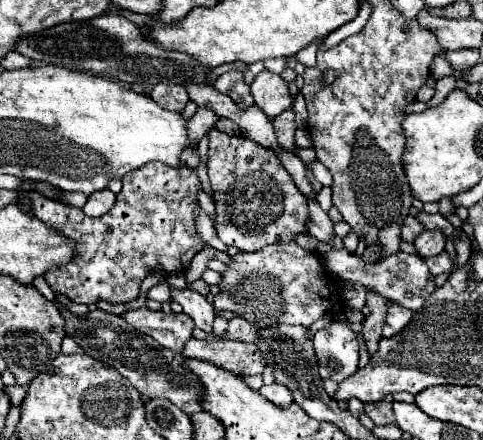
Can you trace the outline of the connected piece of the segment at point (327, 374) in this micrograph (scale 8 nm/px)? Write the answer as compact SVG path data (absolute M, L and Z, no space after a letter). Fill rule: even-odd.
M327 324L315 334L313 348L319 364L319 376L323 380L329 378L341 382L357 372L359 340L347 324Z

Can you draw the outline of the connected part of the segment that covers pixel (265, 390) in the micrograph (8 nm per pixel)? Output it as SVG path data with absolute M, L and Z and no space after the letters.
M269 384L269 386L261 386L259 390L265 398L269 398L273 404L281 406L281 408L287 408L291 402L293 402L293 396L289 392L287 386L281 386L281 384Z

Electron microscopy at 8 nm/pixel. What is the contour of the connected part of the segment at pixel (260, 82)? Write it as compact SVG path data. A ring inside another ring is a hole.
M269 70L257 74L251 84L251 96L255 100L255 106L261 108L269 118L279 116L293 104L293 98L287 90L287 82Z

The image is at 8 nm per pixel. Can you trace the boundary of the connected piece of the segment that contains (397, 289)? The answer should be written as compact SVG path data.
M331 250L325 256L325 266L327 272L339 280L355 282L361 284L367 290L375 290L379 296L385 296L389 302L397 302L413 312L417 312L423 302L435 292L435 282L429 270L425 268L425 260L415 256L415 254L405 254L397 252L397 256L389 256L385 260L375 260L375 262L365 262L363 258L351 254L349 250Z

